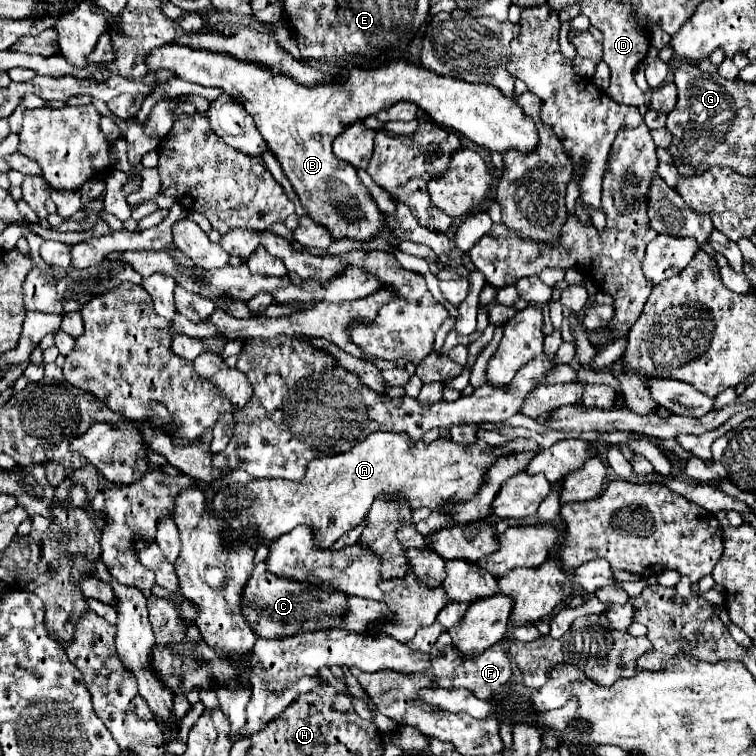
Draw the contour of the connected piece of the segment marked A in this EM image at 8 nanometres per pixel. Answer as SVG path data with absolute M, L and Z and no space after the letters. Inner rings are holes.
M373 433L369 437L365 437L361 443L357 443L351 451L347 453L339 453L333 457L319 457L315 461L311 461L307 465L307 473L301 481L287 481L287 479L253 479L249 483L231 483L227 487L223 487L211 503L211 509L217 511L217 515L223 513L235 513L235 517L229 519L229 515L225 515L227 525L233 531L243 533L249 525L255 525L255 535L265 535L267 541L277 539L283 533L289 533L293 527L297 525L307 525L313 529L315 533L315 543L317 547L331 547L343 533L351 531L355 525L359 525L367 513L369 513L369 505L373 503L373 497L377 497L379 493L395 493L401 491L405 499L409 499L411 509L423 507L427 505L431 511L435 511L437 507L445 505L451 497L457 495L459 501L467 501L469 497L473 497L473 493L487 481L487 469L499 459L499 457L509 457L509 455L517 455L517 453L539 453L539 445L531 439L513 439L509 443L505 443L505 447L495 447L491 453L487 453L489 445L483 439L477 439L477 443L473 447L469 445L459 445L453 439L447 437L439 437L433 443L423 443L417 441L415 447L409 447L409 435L407 433ZM239 513L255 513L255 517L249 519L241 519Z

